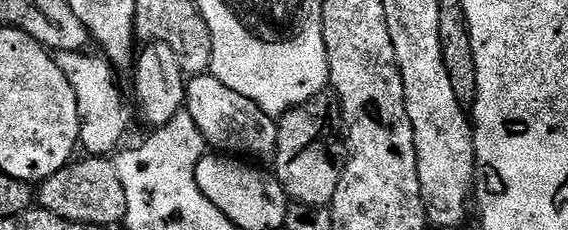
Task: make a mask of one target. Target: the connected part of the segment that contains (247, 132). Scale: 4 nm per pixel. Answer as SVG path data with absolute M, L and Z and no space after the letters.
M209 73L195 75L186 84L186 106L185 111L190 114L192 121L196 121L196 129L206 139L207 148L221 153L226 157L241 157L246 161L258 161L254 159L273 160L278 153L278 125L275 116L264 113L256 101L248 101L248 97L243 97L236 93L236 89L228 89L224 81L220 81L216 76Z

